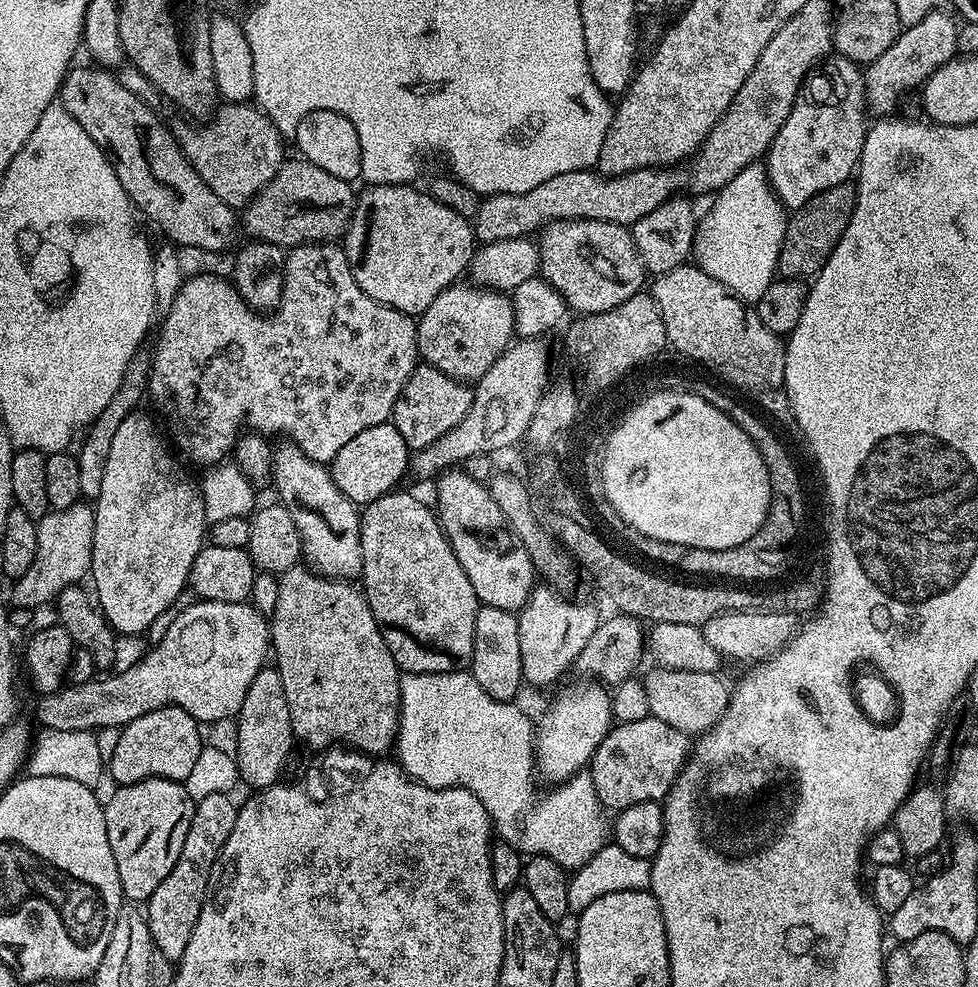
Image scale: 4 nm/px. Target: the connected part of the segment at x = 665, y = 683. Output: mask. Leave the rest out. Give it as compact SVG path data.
M659 666L653 669L649 676L643 677L643 682L650 698L651 716L666 722L666 726L674 726L674 730L685 734L707 733L728 709L730 688L719 680L716 672L674 670Z

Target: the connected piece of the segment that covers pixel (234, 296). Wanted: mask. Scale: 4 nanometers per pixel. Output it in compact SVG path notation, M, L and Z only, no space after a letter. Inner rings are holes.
M317 242L315 244L298 244L287 253L284 262L284 289L280 304L271 314L261 314L250 308L242 297L236 293L235 287L227 279L219 280L216 276L192 276L185 279L178 290L174 302L168 312L163 313L164 325L160 328L160 337L156 340L156 353L150 356L147 395L152 396L152 404L160 411L166 427L172 431L171 443L181 448L196 464L215 466L225 459L224 456L233 451L236 440L248 429L259 432L261 436L275 438L284 436L291 443L298 445L314 462L325 466L331 465L333 458L362 430L370 430L370 426L378 426L391 421L394 402L402 394L412 371L418 367L416 351L416 320L404 312L394 310L385 304L379 304L354 278L350 270L350 262L346 258L343 247L336 242Z

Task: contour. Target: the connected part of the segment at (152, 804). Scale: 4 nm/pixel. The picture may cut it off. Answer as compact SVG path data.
M150 778L117 787L117 792L106 800L106 838L110 838L114 862L118 862L118 882L122 882L125 901L148 901L154 890L158 890L162 878L174 870L196 809L194 796L184 787L179 780Z

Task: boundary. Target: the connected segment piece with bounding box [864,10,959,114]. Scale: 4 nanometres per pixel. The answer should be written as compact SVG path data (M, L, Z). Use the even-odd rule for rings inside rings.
M937 10L926 14L922 22L913 28L904 28L900 36L874 63L867 65L864 72L864 99L867 107L876 114L892 114L900 96L907 94L911 88L919 89L946 62L955 60L958 55L957 21L947 16L947 11Z

